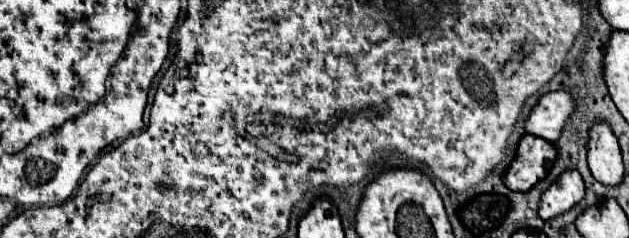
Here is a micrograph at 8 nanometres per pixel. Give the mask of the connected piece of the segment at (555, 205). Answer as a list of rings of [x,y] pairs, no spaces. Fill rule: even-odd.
[[[564,171],[556,183],[552,183],[540,197],[538,215],[542,219],[556,217],[558,213],[566,213],[566,209],[574,207],[584,197],[584,181],[578,171]]]

